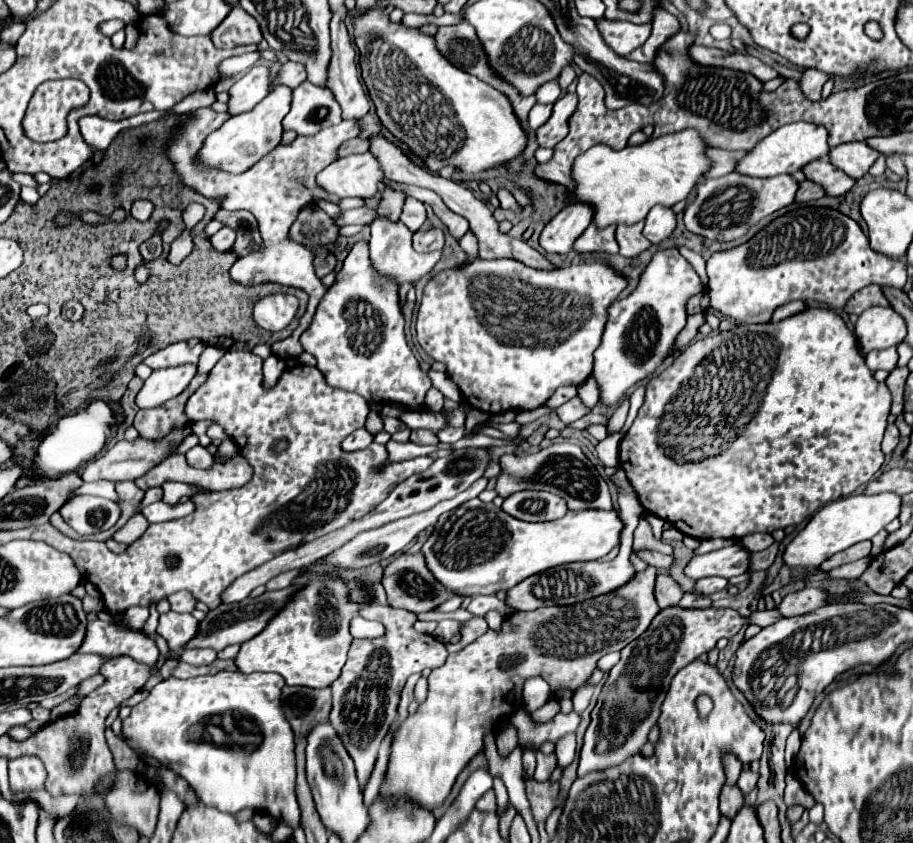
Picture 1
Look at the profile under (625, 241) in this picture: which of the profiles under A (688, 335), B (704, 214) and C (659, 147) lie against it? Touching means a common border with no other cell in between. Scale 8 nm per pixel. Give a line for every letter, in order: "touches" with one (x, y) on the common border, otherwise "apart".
A: apart
B: apart
C: touches (629, 224)

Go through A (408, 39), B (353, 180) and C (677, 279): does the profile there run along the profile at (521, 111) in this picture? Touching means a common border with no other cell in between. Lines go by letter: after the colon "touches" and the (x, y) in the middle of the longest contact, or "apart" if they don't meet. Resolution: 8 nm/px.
A: touches (480, 80)
B: apart
C: apart

